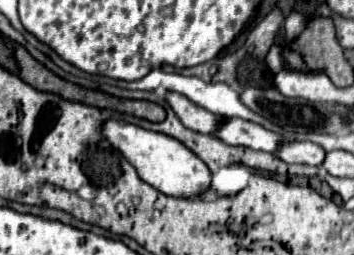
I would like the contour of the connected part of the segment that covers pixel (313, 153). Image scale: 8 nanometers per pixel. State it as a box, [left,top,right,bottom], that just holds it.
[277,141,325,167]

